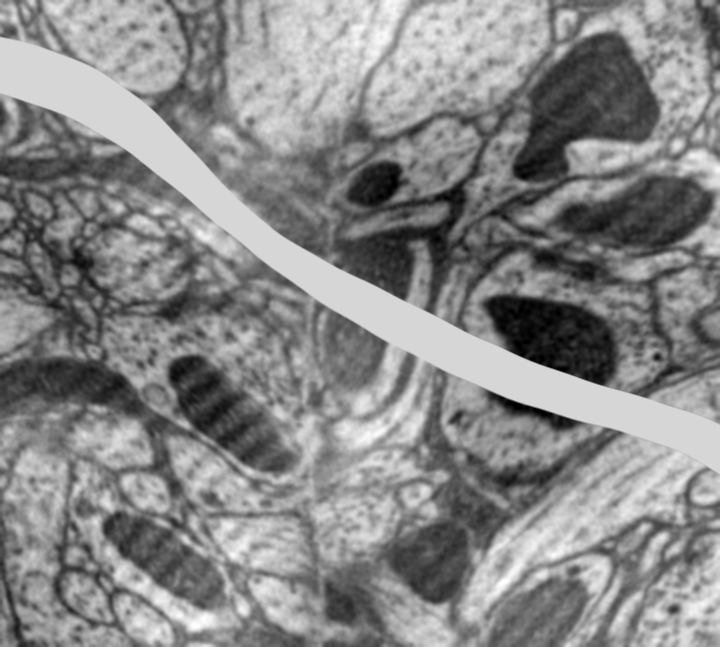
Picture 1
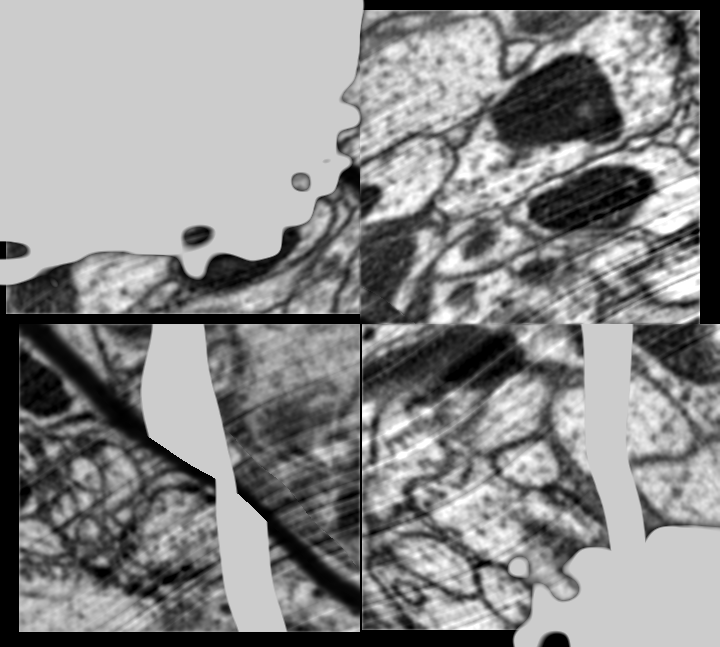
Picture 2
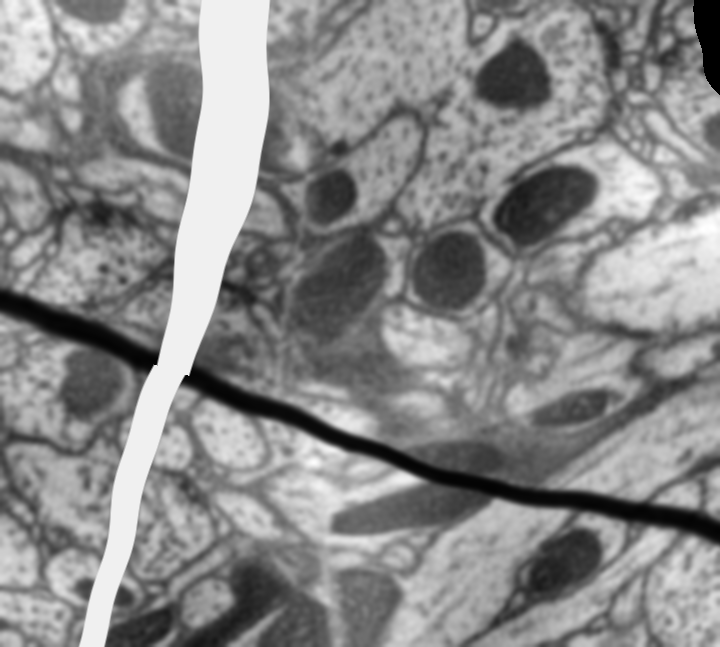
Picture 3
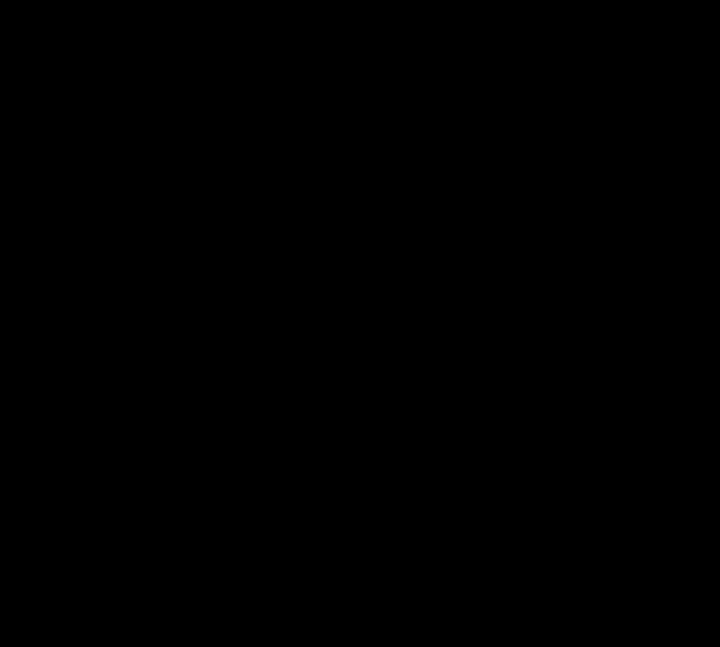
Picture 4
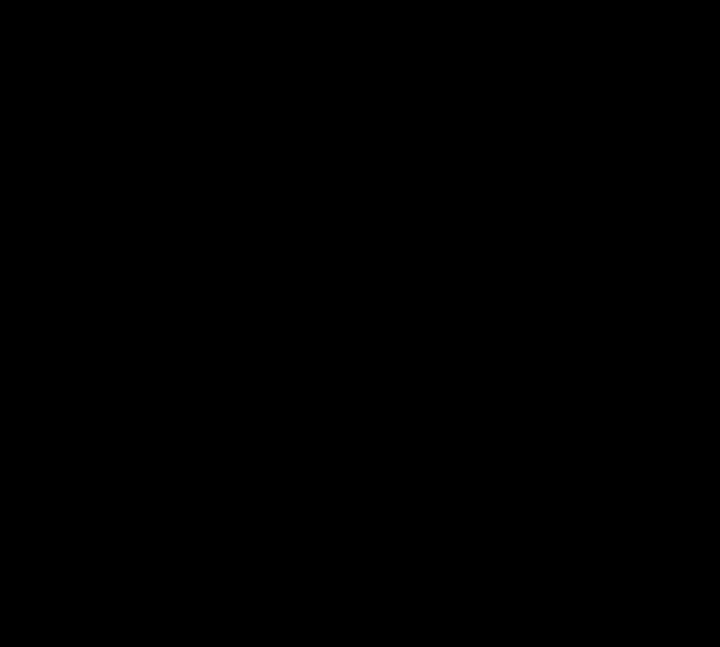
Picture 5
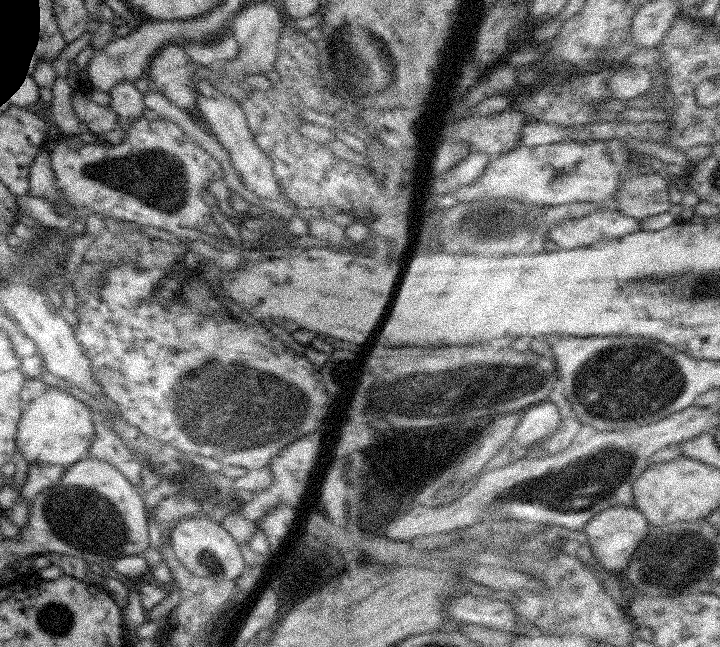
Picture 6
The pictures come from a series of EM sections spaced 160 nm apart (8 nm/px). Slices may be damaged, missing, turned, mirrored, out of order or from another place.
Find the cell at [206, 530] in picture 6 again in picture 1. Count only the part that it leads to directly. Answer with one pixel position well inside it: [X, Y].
[141, 623]

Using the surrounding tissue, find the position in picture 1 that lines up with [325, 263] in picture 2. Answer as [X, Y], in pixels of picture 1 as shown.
[616, 615]

